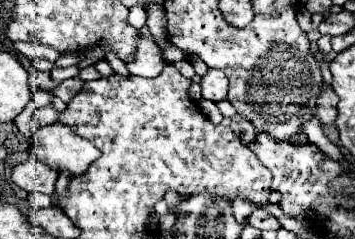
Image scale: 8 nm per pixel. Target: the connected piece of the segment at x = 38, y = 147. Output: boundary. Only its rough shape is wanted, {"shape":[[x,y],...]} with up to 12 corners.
{"shape":[[62,122],[40,128],[31,153],[54,170],[82,174],[98,158],[92,142]]}

